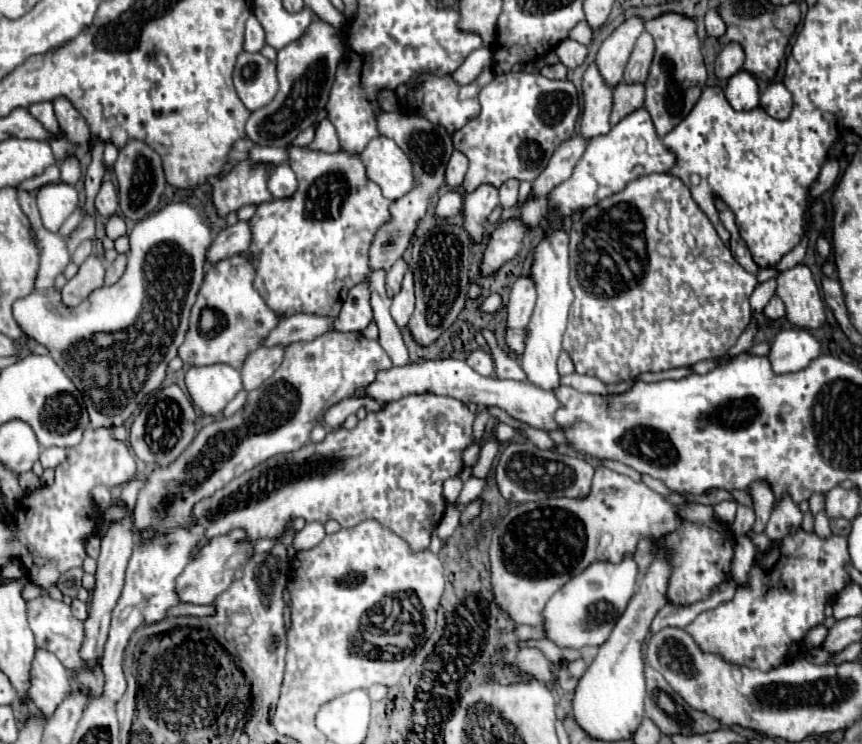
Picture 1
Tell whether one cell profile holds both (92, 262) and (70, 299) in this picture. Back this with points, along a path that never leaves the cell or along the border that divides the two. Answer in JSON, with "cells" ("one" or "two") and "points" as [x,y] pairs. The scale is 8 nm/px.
{"cells":"one","points":[[87,284]]}

